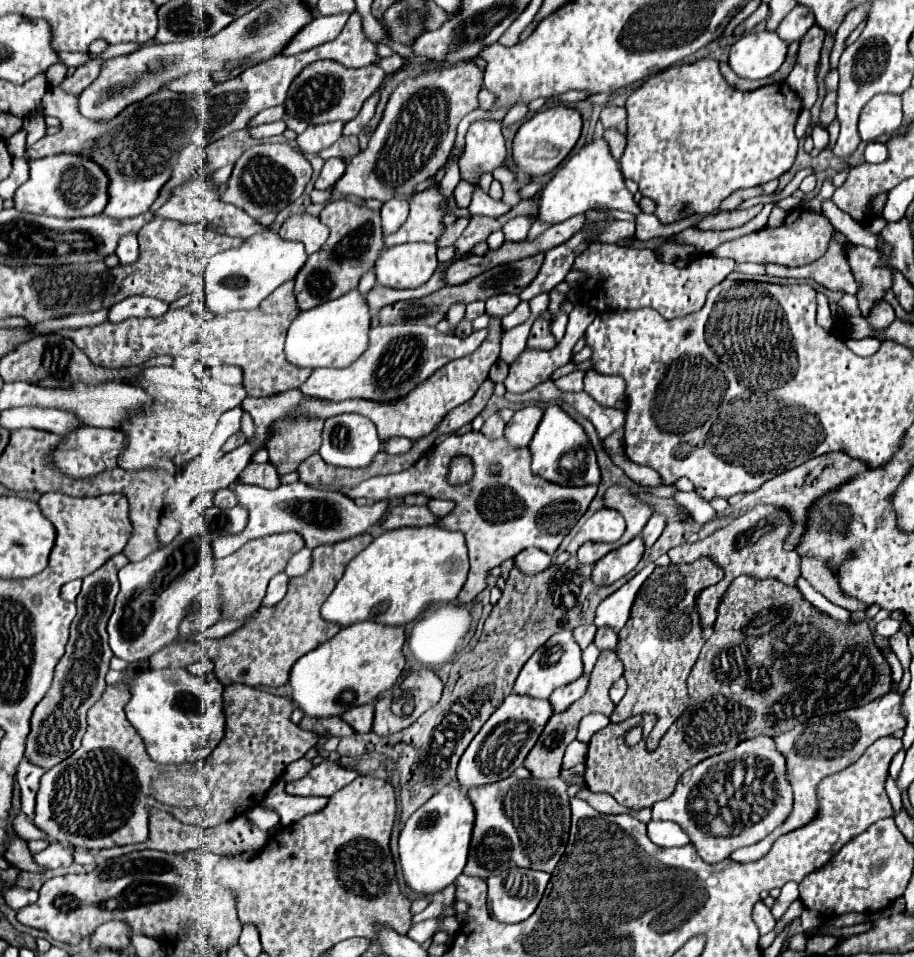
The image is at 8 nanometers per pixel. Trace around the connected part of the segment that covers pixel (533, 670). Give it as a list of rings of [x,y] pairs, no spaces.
[[[560,631],[560,633],[552,635],[540,649],[536,649],[534,655],[526,661],[526,665],[522,667],[522,671],[514,683],[514,693],[528,695],[528,697],[550,697],[550,693],[556,687],[576,681],[582,673],[584,673],[582,649],[574,641],[572,631]]]

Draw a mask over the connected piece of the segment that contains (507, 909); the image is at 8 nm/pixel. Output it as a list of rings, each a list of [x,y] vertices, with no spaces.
[[[510,869],[506,875],[488,879],[488,909],[502,923],[522,923],[528,919],[548,885],[550,873],[534,869]]]

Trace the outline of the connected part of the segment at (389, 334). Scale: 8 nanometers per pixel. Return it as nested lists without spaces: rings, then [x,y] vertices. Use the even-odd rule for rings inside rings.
[[[378,325],[370,331],[370,347],[360,359],[344,369],[314,369],[314,373],[298,387],[298,391],[308,399],[322,401],[398,401],[408,395],[418,383],[440,371],[446,363],[476,351],[486,337],[488,329],[474,331],[468,339],[456,339],[456,335],[444,335],[436,327],[426,325]]]

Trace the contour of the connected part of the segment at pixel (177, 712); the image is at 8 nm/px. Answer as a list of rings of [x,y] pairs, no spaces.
[[[146,669],[144,673],[134,673],[132,677],[128,677],[126,685],[130,691],[130,701],[124,707],[126,719],[142,737],[152,761],[162,765],[194,763],[198,759],[206,759],[222,741],[226,723],[222,711],[224,685],[214,677],[214,673],[210,673],[208,679],[202,679],[190,675],[186,669]]]

